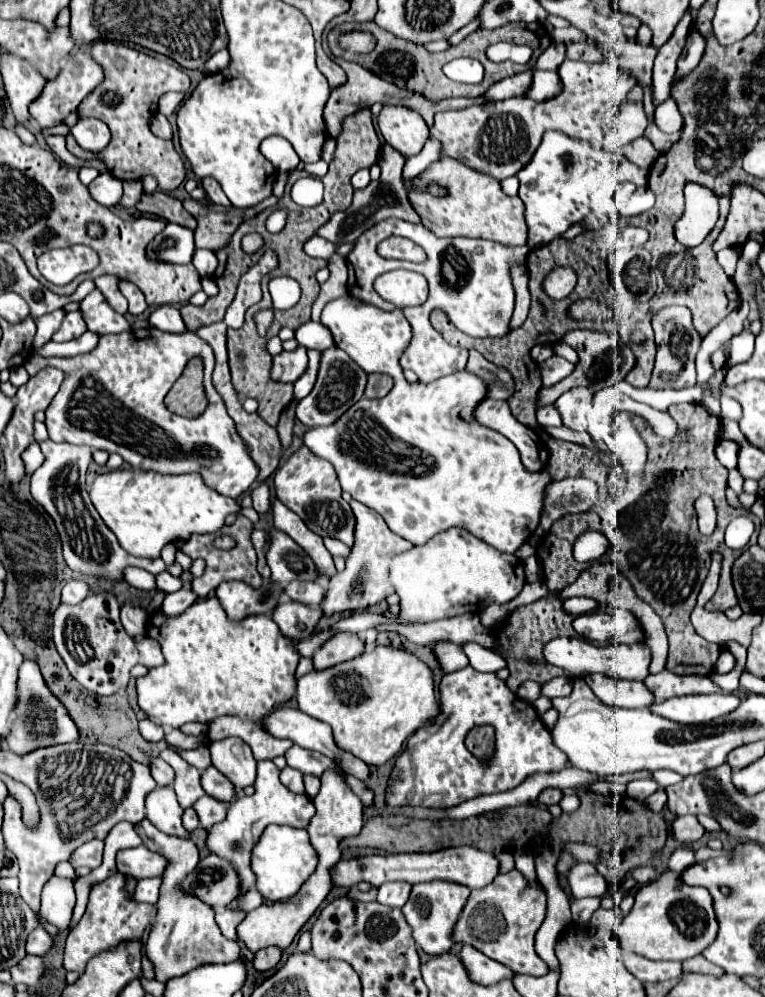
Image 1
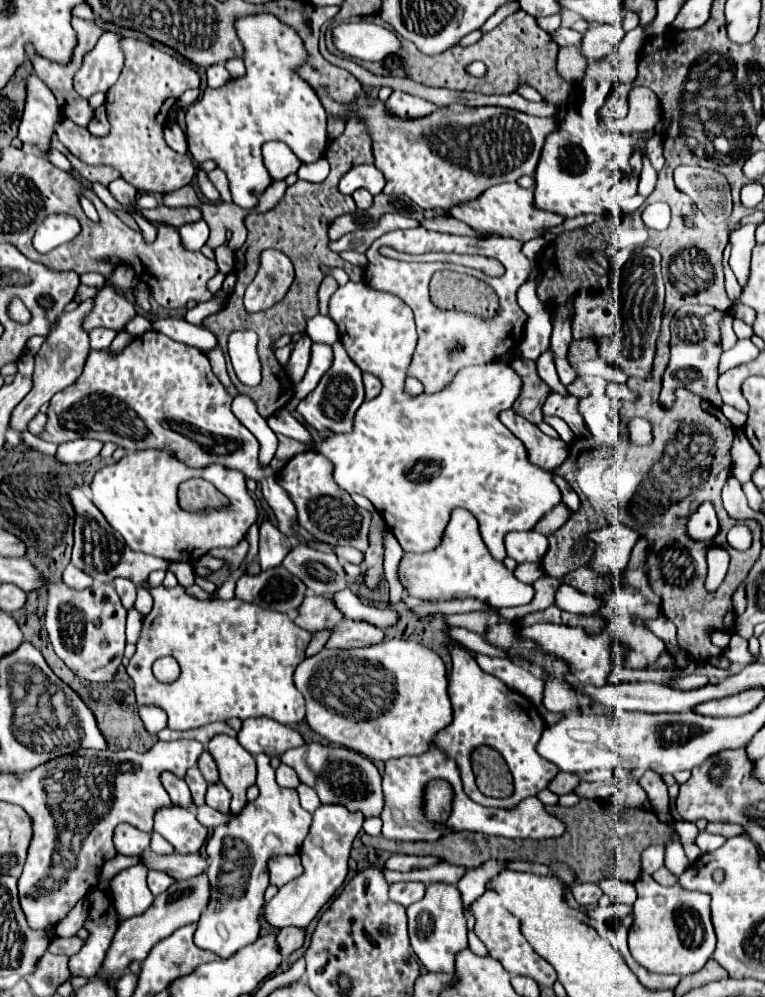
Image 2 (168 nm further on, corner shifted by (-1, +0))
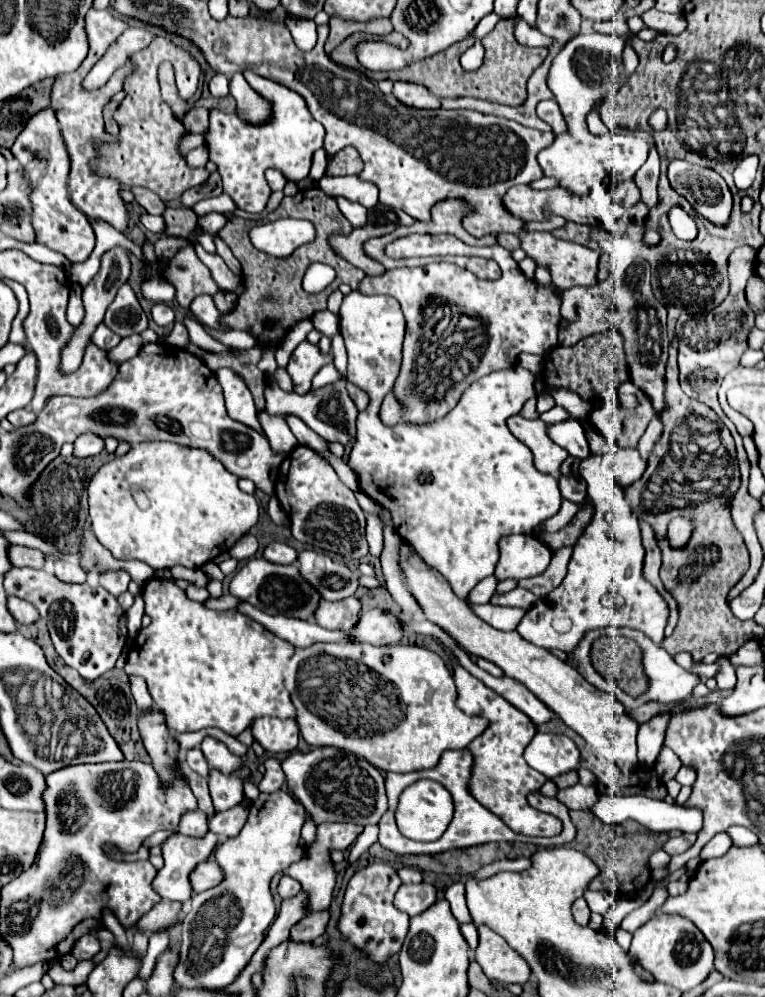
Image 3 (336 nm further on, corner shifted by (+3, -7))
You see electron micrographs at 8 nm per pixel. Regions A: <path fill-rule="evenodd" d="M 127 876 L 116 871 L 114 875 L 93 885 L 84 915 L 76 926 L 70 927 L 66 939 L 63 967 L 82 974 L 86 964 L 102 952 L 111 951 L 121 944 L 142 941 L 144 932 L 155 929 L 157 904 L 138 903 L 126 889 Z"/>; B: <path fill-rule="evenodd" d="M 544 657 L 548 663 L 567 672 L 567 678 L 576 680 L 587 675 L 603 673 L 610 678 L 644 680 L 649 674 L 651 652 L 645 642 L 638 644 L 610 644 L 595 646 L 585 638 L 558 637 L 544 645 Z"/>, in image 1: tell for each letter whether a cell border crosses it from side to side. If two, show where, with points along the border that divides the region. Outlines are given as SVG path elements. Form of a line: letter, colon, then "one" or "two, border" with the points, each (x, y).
A: one
B: one

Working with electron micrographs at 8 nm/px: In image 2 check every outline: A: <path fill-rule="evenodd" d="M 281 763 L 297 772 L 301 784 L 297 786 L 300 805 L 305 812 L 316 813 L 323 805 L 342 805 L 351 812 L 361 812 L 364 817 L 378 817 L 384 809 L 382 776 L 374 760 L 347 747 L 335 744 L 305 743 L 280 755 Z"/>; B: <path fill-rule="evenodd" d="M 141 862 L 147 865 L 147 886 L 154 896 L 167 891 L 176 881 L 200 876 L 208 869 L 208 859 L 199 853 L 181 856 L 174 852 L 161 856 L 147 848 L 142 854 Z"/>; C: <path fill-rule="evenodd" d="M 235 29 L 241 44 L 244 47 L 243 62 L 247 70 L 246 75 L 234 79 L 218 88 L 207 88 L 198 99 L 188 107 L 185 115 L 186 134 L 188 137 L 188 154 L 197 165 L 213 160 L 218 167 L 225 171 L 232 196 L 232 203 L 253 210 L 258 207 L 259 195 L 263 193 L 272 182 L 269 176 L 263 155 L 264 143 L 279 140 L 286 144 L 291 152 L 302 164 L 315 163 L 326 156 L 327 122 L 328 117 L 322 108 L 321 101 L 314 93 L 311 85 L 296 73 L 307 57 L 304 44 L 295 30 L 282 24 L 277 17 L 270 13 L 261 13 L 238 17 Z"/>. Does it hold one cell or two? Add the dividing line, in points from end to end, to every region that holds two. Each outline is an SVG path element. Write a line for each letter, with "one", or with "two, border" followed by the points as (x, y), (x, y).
A: two, border (301, 784), (308, 785), (322, 803)
B: two, border (148, 870), (151, 868), (162, 870), (176, 880)
C: one

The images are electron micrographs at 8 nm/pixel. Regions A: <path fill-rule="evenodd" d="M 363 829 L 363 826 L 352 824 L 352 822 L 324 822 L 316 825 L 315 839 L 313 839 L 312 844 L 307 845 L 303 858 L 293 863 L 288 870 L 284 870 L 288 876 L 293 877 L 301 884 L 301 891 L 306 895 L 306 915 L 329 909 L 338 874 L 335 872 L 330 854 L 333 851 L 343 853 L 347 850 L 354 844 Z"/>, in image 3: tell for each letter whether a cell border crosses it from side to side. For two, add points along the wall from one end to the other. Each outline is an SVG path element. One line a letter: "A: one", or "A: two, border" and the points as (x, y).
A: one

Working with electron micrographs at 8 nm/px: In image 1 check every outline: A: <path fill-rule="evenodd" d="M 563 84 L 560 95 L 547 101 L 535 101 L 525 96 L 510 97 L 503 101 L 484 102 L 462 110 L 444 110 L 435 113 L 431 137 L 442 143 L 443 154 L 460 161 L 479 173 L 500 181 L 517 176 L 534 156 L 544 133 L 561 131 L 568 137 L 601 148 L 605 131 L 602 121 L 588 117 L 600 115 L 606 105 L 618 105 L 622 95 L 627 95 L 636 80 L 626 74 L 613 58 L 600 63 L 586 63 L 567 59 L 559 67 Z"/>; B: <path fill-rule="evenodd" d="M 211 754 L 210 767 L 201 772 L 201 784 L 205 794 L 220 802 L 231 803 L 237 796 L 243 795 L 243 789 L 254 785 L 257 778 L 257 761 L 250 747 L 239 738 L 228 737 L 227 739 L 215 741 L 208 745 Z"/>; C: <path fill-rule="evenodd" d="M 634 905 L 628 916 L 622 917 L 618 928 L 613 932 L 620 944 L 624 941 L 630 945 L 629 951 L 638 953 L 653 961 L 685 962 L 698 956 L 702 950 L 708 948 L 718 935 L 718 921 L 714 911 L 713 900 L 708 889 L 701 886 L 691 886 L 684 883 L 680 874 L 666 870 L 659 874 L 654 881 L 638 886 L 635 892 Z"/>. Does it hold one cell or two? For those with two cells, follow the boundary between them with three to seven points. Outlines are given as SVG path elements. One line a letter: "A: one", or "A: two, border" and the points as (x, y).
A: one
B: two, border (210, 764), (215, 766), (234, 785), (236, 796)
C: one

